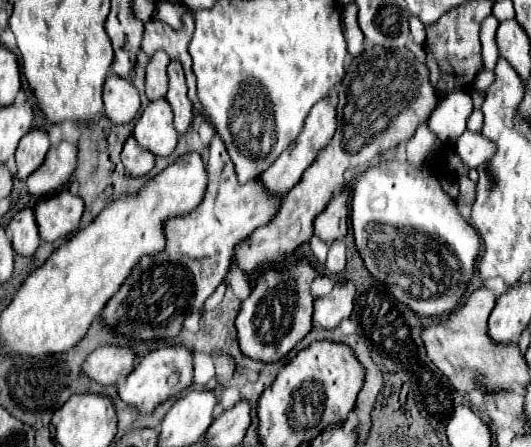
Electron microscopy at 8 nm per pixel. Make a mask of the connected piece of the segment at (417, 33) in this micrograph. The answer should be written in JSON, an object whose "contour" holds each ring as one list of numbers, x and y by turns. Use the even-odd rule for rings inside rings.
{"contour":[[411,16,409,24,411,24,411,36,413,36,413,40,415,40,417,44,425,44,425,40,427,40,427,34,425,34,425,24,423,24,417,16]]}

